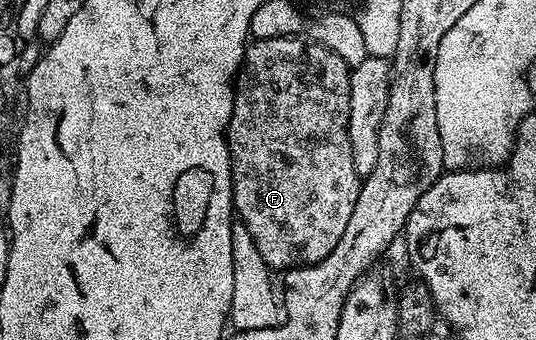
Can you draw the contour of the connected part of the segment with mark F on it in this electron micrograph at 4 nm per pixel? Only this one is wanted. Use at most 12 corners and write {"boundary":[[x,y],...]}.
{"boundary":[[257,38],[227,125],[231,205],[272,271],[353,216],[352,67]]}

